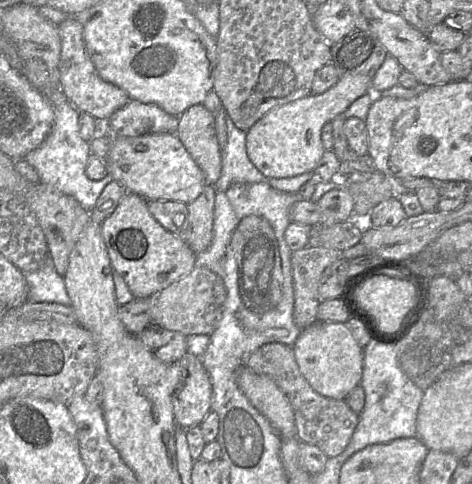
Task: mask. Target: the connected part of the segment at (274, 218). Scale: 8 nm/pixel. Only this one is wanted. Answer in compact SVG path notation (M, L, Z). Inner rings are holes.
M268 181L258 183L236 183L232 185L227 191L226 195L229 202L239 218L240 221L249 215L262 216L269 221L274 229L275 236L278 241L280 256L281 256L281 267L283 274L283 293L281 302L284 305L284 311L288 316L292 315L292 305L294 299L293 290L293 278L291 268L291 254L292 250L288 247L285 240L285 231L290 223L290 208L297 201L301 200L300 194L298 193L286 193L279 191L269 185Z

